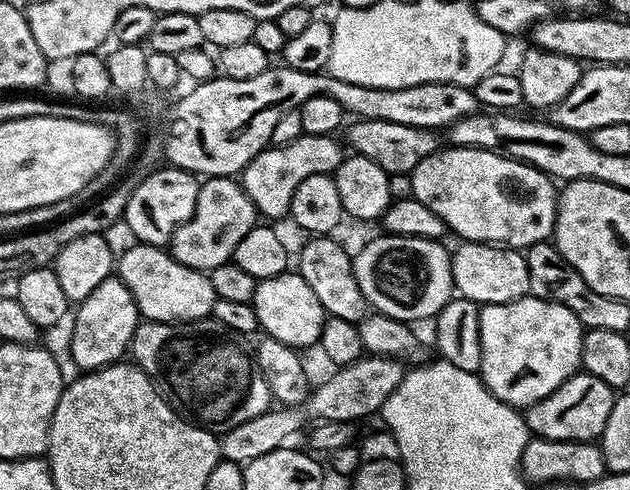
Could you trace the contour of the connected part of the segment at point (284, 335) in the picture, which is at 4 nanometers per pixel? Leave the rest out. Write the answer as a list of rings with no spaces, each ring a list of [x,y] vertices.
[[[287,270],[267,280],[259,280],[252,301],[256,310],[259,329],[265,335],[276,338],[288,346],[305,350],[309,344],[317,345],[322,339],[322,327],[328,319],[320,298],[312,294],[312,286],[304,282],[297,271]]]

